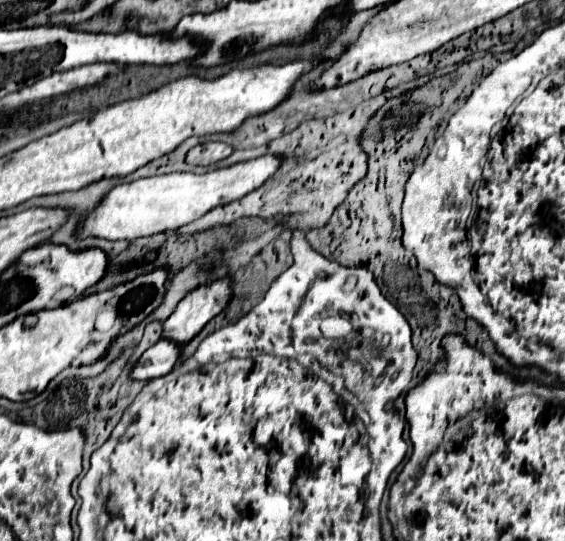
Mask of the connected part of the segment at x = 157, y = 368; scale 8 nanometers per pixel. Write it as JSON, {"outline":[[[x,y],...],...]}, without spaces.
{"outline":[[[160,339],[134,363],[130,373],[132,381],[150,381],[170,373],[178,355],[180,355],[180,347],[176,343]]]}

